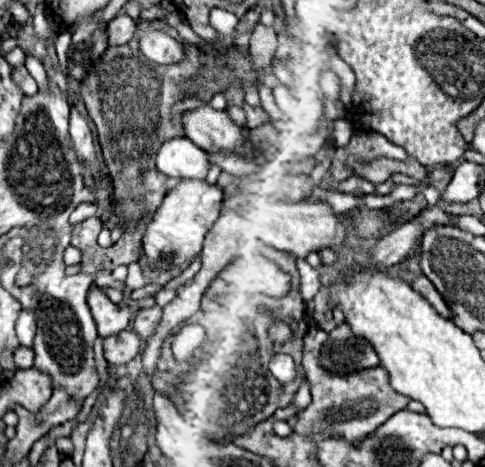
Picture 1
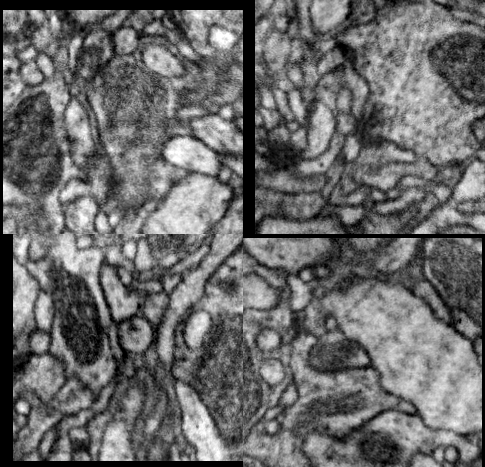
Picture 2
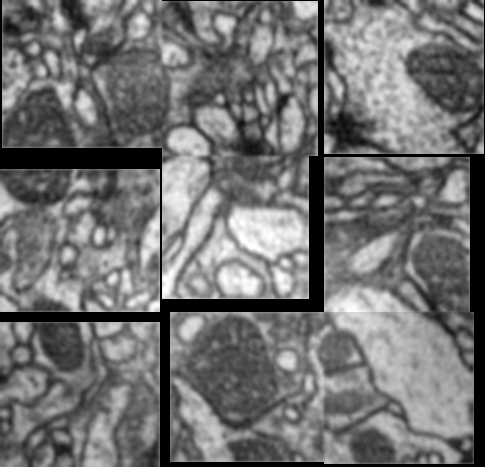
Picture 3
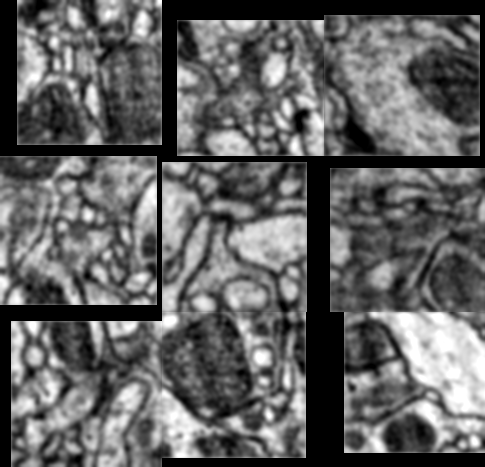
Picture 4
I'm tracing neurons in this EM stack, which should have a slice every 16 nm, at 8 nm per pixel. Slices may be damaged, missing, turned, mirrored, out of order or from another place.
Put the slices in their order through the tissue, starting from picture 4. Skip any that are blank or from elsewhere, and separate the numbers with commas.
4, 3, 1, 2

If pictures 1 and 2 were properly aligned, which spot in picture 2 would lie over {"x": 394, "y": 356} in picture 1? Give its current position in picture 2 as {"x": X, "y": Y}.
{"x": 388, "y": 359}

